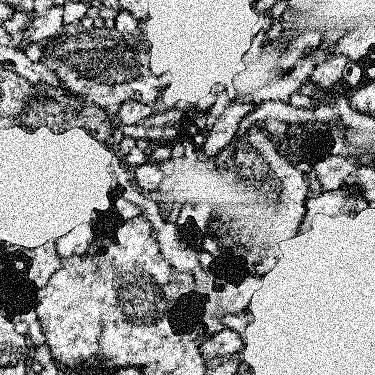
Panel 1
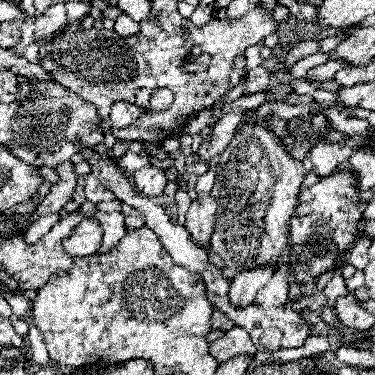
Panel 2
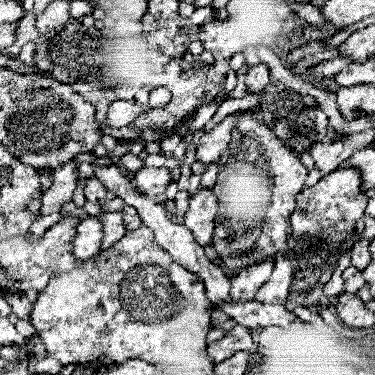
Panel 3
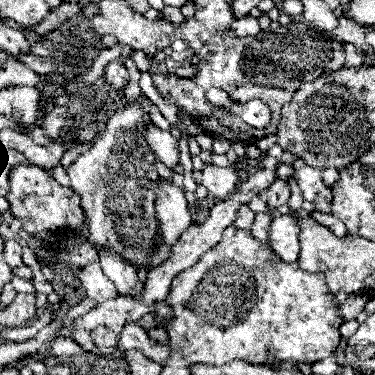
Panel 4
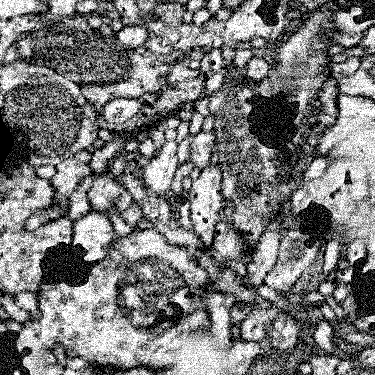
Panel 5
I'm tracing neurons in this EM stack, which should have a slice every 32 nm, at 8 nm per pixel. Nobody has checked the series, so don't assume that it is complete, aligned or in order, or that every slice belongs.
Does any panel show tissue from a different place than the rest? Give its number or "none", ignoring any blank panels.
none

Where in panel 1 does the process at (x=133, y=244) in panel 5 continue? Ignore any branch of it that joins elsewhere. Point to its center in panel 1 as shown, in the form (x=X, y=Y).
(x=96, y=313)

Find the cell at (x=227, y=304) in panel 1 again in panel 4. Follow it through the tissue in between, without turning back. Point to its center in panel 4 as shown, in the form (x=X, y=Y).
(x=123, y=274)

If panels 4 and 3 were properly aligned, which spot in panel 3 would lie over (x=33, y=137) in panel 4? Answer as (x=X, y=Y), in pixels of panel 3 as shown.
(x=341, y=137)

